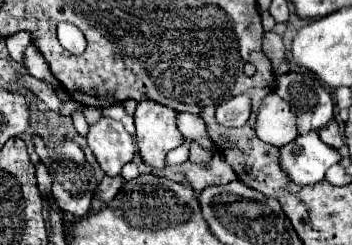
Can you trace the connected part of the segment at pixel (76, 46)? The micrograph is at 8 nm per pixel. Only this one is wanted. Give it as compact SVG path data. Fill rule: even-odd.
M71 22L59 24L59 40L61 40L61 46L65 46L71 54L83 54L85 50L85 36Z

